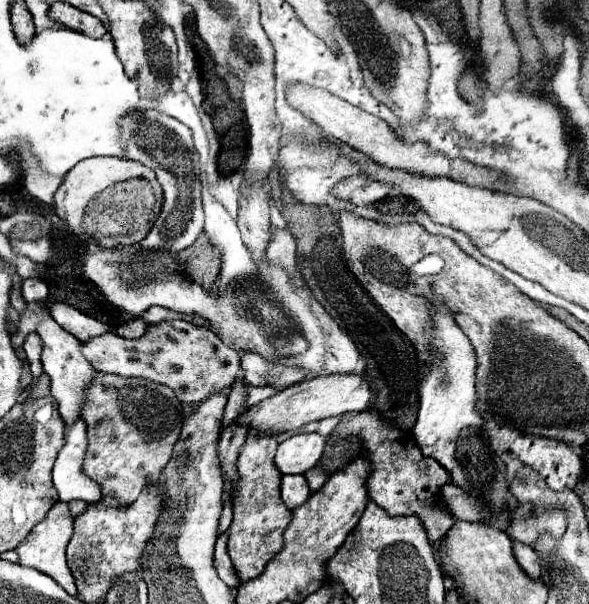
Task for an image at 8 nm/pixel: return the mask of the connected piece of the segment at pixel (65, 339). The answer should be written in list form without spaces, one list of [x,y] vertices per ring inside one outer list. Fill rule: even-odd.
[[[31,302],[29,304],[31,312],[35,312],[39,318],[41,318],[41,324],[37,326],[37,334],[41,336],[43,340],[43,354],[41,354],[41,360],[43,360],[43,368],[45,372],[51,376],[51,398],[57,402],[59,406],[59,412],[61,412],[61,418],[65,420],[67,426],[71,426],[79,414],[81,414],[81,406],[83,406],[83,394],[85,394],[85,388],[87,384],[95,378],[95,368],[85,360],[85,356],[81,354],[81,342],[69,334],[67,330],[63,330],[49,314],[49,310],[37,302]]]

